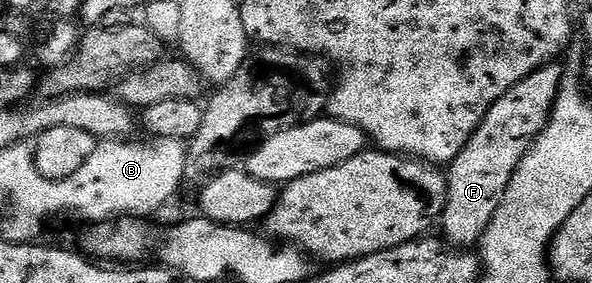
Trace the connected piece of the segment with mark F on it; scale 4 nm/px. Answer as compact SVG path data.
M553 62L529 73L525 81L517 81L517 85L485 113L465 149L461 149L446 168L447 200L443 206L441 235L452 248L474 248L485 229L489 229L489 221L493 221L493 213L497 213L497 205L501 205L501 197L505 197L505 189L517 165L535 144L535 138L543 132L543 126L551 116L564 74L564 68Z

